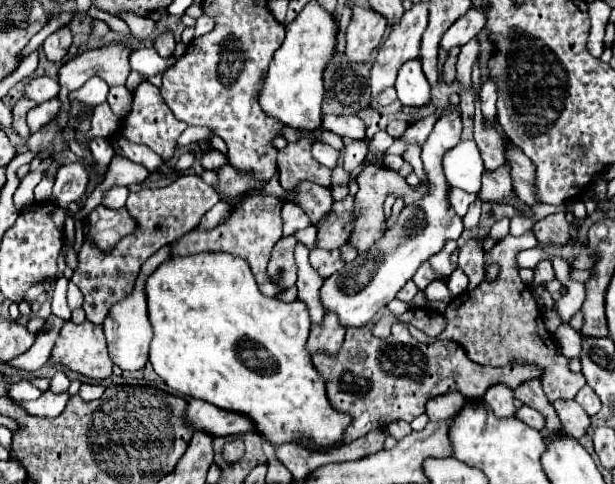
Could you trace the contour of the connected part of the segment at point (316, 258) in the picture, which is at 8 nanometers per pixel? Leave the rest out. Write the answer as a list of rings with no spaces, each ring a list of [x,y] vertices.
[[[315,248],[311,250],[309,254],[309,260],[311,260],[311,266],[321,274],[321,276],[331,276],[335,274],[337,270],[341,270],[345,264],[343,260],[339,258],[339,250],[323,250],[323,248]]]

